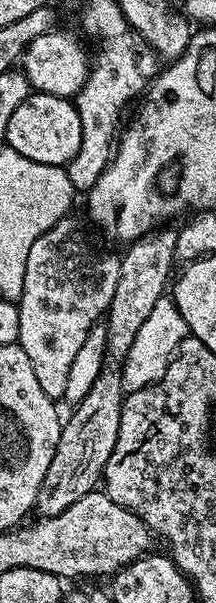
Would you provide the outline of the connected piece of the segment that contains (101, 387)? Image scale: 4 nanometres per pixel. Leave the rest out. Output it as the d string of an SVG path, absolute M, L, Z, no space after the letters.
M163 226L158 230L147 233L139 240L132 241L126 248L127 253L121 256L121 274L117 283L117 290L114 291L112 304L108 306L105 315L107 326L107 358L103 365L103 371L85 395L83 401L74 405L71 417L66 417L61 438L57 442L57 450L53 450L53 462L49 462L49 471L45 473L45 482L41 482L41 490L37 494L37 502L34 511L40 517L61 514L61 510L69 510L73 502L85 498L85 494L96 491L103 475L105 462L109 462L109 454L113 454L113 446L117 446L117 430L121 426L121 410L123 409L123 359L129 354L129 346L133 346L133 338L137 336L137 330L145 323L145 318L157 306L159 300L164 299L166 290L169 288L169 281L172 279L173 271L171 266L176 265L175 247L177 246L177 231L174 227Z

